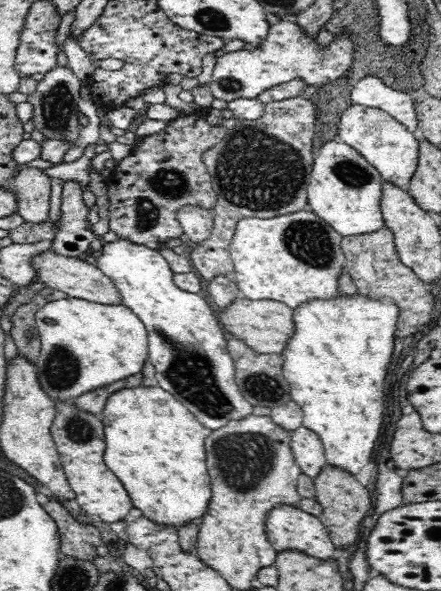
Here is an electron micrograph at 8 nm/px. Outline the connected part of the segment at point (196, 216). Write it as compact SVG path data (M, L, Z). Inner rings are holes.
M199 206L180 208L177 213L177 220L186 236L196 243L206 240L211 235L214 226L212 210Z

